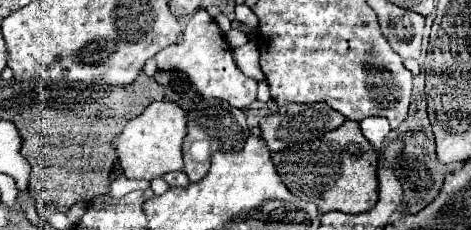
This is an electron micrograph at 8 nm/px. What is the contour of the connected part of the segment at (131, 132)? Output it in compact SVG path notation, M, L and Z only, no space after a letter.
M152 102L140 116L130 120L124 132L114 140L120 166L126 178L154 180L166 172L182 170L182 142L186 138L188 118L186 112L174 102Z

